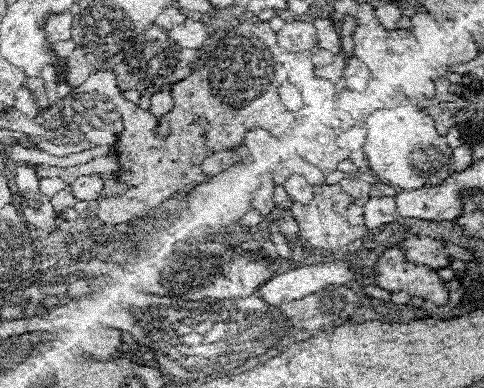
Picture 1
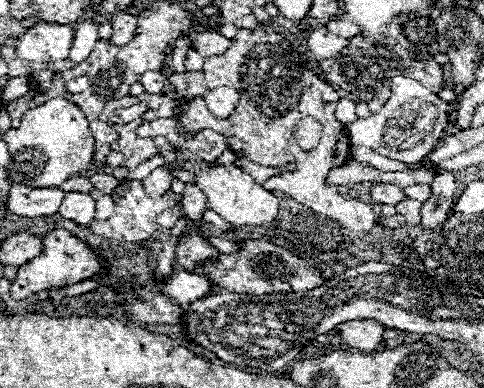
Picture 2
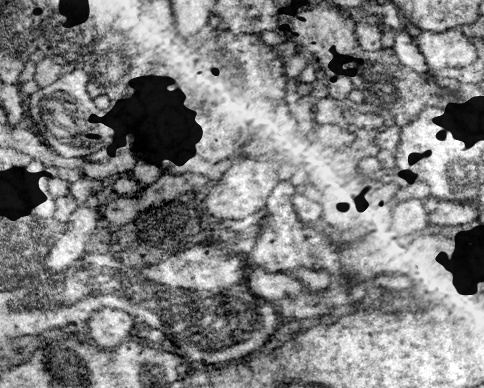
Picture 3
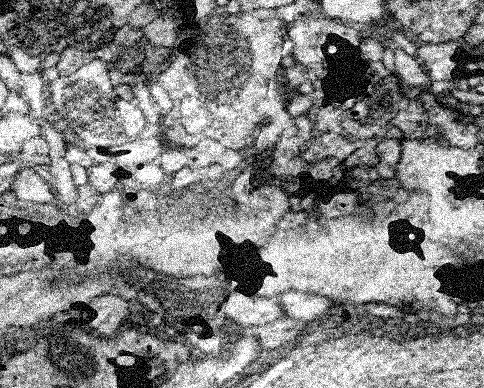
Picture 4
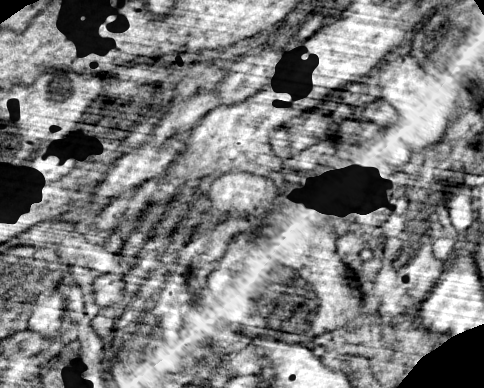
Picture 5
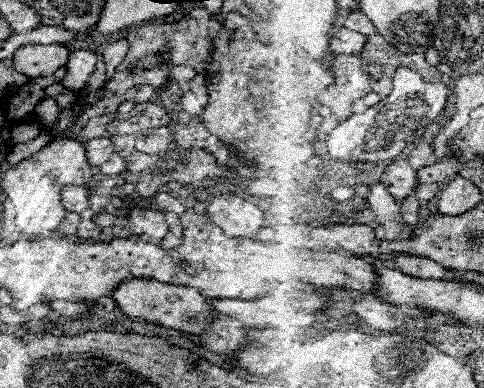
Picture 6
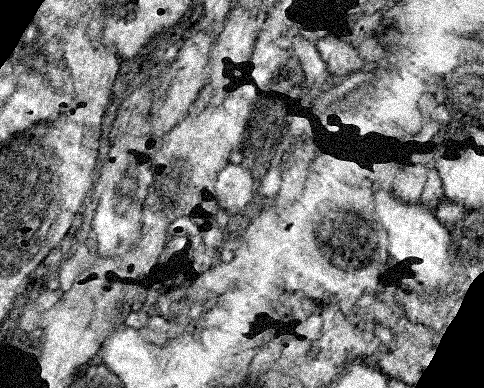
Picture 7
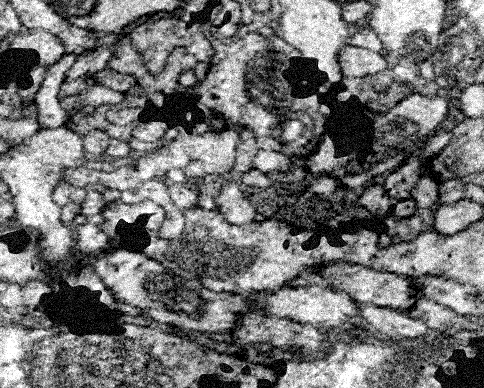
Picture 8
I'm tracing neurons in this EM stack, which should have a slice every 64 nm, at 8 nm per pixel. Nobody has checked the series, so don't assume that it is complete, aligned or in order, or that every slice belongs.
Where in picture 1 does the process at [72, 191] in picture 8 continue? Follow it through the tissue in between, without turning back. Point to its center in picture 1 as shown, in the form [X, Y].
[378, 190]

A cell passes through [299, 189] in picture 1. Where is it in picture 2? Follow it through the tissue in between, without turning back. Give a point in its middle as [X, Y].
[158, 183]

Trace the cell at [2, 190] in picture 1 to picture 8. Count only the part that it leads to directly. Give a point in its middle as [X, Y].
[454, 218]

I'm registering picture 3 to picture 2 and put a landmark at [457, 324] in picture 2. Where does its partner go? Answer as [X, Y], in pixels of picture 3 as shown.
[19, 319]

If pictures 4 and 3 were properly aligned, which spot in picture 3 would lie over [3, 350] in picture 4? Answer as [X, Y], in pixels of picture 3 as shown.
[3, 361]

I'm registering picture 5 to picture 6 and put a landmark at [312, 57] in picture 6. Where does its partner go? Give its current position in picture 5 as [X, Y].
[258, 331]

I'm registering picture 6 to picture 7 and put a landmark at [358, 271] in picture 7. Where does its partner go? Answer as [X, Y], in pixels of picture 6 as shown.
[257, 66]

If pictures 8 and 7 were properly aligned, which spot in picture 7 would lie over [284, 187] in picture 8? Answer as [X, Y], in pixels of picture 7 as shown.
[277, 155]

